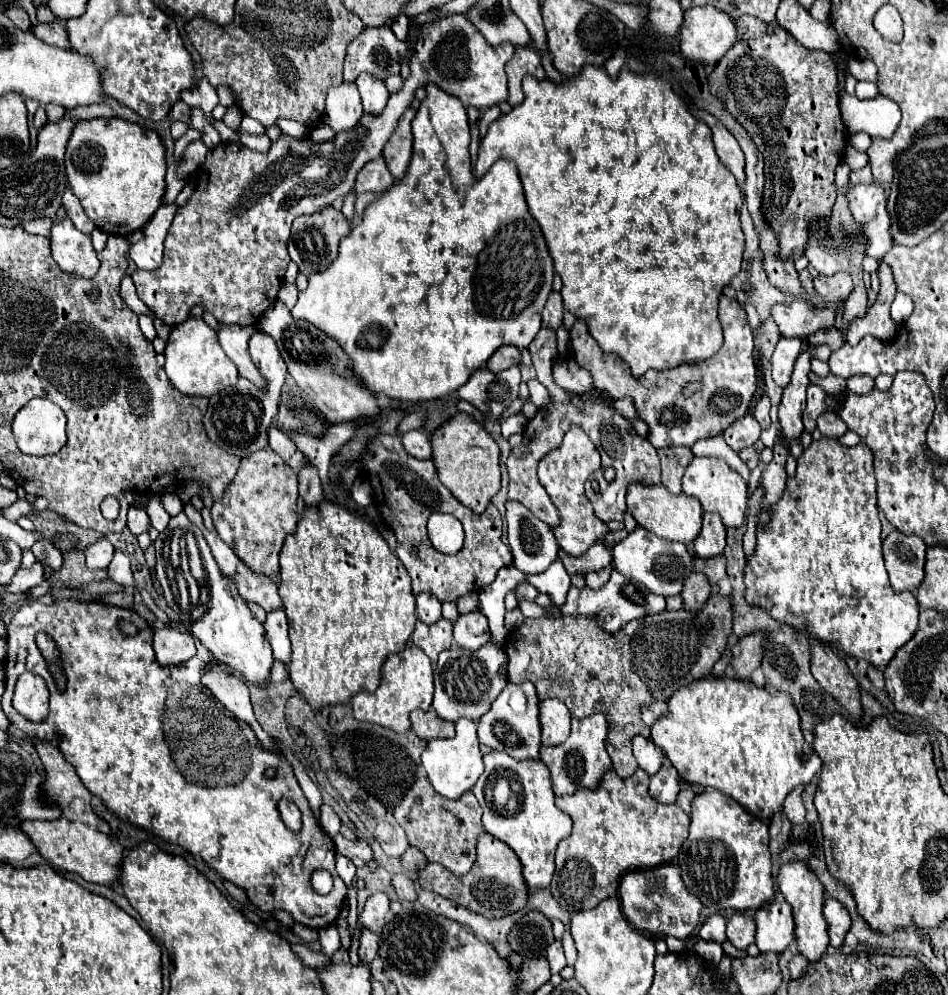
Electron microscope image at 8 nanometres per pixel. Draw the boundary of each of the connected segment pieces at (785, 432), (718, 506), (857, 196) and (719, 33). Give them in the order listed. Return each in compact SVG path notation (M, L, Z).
M826 345L812 347L812 351L804 351L796 363L790 377L790 383L782 391L782 401L778 405L778 421L780 421L780 437L784 443L790 443L802 435L802 411L806 407L806 387L810 373L810 357L818 357L820 361L828 361L830 349Z
M694 457L690 465L686 467L686 473L682 477L682 491L686 495L692 495L700 501L704 511L716 511L720 513L726 527L742 525L746 517L746 481L724 461L718 457Z
M880 183L856 185L850 191L850 211L856 223L862 227L870 245L866 249L868 257L880 259L888 249L892 249L890 217L886 211L886 193Z
M692 5L690 9L684 11L684 25L680 25L680 49L682 55L688 57L690 61L700 61L712 67L736 43L736 39L738 39L736 21L722 9L716 9L714 5L702 5L702 7Z

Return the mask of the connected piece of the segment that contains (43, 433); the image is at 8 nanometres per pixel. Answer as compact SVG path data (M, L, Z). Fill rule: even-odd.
M32 399L16 413L12 433L18 449L28 455L56 453L66 441L64 411L48 399Z

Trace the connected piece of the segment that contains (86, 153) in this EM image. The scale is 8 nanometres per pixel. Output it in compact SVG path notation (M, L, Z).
M120 117L78 121L66 149L66 177L84 213L104 233L122 231L124 237L142 229L166 193L166 149L158 133Z

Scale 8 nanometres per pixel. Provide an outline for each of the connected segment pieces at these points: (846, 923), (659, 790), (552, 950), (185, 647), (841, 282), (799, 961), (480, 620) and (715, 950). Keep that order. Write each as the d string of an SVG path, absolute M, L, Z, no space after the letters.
M826 899L826 905L824 905L824 917L830 925L830 945L832 947L842 947L844 943L844 937L852 925L852 919L848 915L848 909L836 901L836 899Z
M664 765L658 773L652 775L650 793L656 801L674 803L678 791L680 791L680 779L678 779L678 771L672 765Z
M554 941L552 945L548 945L546 957L550 961L550 971L552 973L560 973L566 967L566 957L564 957L564 951L562 951L562 941Z
M170 627L158 629L154 633L154 651L160 665L178 665L196 655L192 635Z
M834 273L830 277L818 275L814 279L814 289L826 303L840 303L852 293L852 277L848 273Z
M796 953L796 955L792 957L792 961L790 961L790 973L792 973L792 979L802 977L802 975L806 973L808 965L810 965L810 961L808 961L808 959L804 959L804 955Z
M476 609L466 615L460 615L454 621L454 641L466 649L480 649L484 643L490 641L490 627L486 615Z
M696 937L694 949L696 949L696 953L698 953L700 957L704 957L704 959L712 961L714 965L716 965L716 963L722 959L722 955L724 955L722 947L720 947L716 941L704 941L702 937Z

